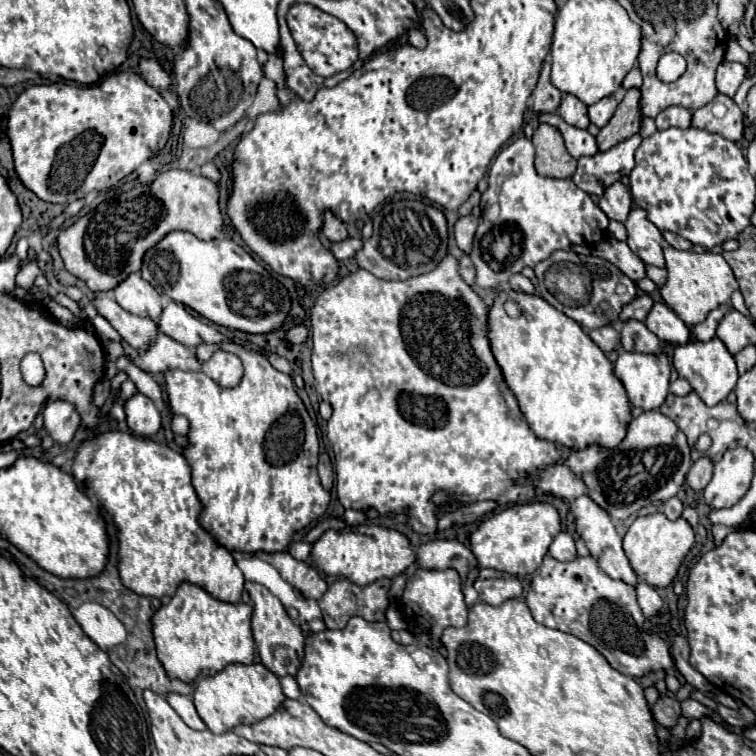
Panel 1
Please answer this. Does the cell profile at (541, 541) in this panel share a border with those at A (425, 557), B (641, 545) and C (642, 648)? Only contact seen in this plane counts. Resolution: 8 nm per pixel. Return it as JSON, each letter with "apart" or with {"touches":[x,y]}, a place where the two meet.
{"A":{"touches":[473,554]},"B":"apart","C":{"touches":[540,564]}}

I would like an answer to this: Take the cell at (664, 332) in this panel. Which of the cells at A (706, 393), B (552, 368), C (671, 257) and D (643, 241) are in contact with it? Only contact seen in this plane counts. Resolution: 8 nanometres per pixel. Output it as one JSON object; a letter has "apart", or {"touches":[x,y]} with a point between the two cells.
{"A":{"touches":[682,344]},"B":"apart","C":{"touches":[676,314]},"D":"apart"}

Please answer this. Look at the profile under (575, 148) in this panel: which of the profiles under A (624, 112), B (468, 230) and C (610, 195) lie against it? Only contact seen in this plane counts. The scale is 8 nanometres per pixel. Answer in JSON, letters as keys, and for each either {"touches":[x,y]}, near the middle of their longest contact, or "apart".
{"A":{"touches":[596,143]},"B":"apart","C":"apart"}

